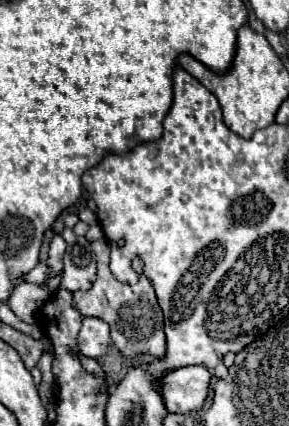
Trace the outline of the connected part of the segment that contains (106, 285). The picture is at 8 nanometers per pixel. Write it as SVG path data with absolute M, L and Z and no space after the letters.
M96 240L92 242L92 250L96 254L98 262L98 278L94 286L86 292L74 292L74 304L82 312L82 316L96 316L102 318L110 324L110 334L114 346L124 354L124 356L164 356L166 352L166 340L164 340L164 318L162 310L156 302L154 288L148 278L142 278L136 286L128 286L118 282L110 268L108 268L108 258L110 258L110 246L108 242Z

